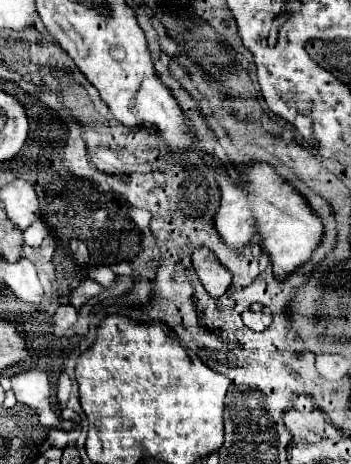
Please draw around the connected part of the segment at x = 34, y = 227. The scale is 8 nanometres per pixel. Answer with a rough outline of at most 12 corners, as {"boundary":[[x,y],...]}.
{"boundary":[[41,220],[25,230],[25,242],[40,247],[47,234]]}

